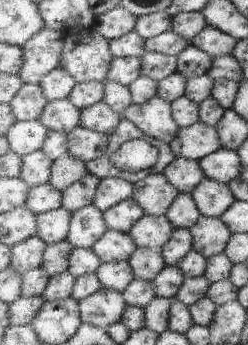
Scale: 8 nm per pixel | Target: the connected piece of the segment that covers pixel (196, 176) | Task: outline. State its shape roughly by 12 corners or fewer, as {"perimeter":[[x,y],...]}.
{"perimeter":[[177,158],[164,174],[193,195],[207,178],[199,160]]}

